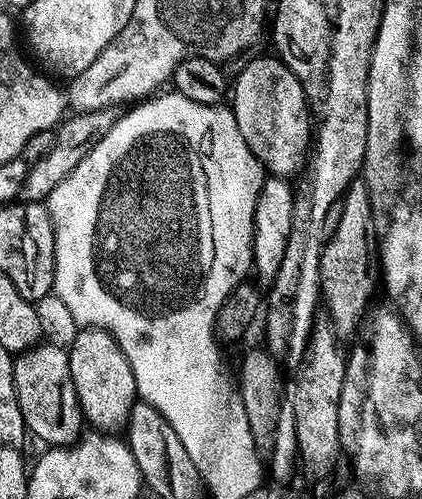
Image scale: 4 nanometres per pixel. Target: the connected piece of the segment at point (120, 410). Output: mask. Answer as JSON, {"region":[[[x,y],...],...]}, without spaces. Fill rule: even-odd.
{"region":[[[103,327],[81,328],[70,342],[68,362],[76,388],[76,400],[80,403],[83,416],[87,420],[89,417],[96,424],[93,426],[104,431],[114,430],[115,425],[123,426],[138,394],[130,363],[111,332]]]}

